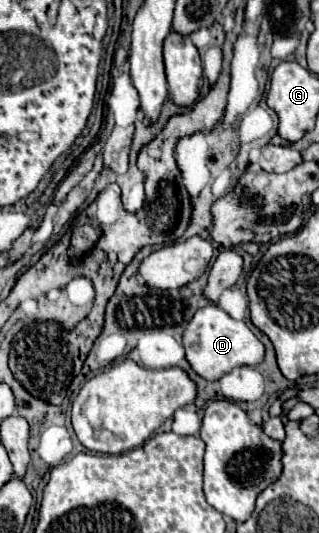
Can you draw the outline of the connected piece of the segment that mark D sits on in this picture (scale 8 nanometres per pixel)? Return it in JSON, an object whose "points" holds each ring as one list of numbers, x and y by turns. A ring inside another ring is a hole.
{"points":[[218,306,200,308,184,330,186,358,192,368,206,380,220,380,226,372,238,366,254,366,264,358,264,344,254,336,254,332,234,318,230,318]]}

